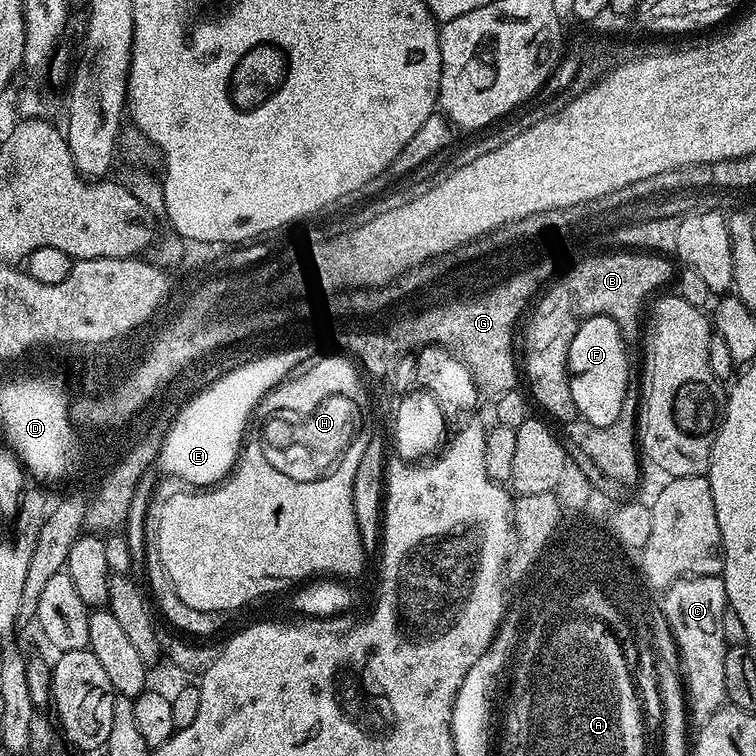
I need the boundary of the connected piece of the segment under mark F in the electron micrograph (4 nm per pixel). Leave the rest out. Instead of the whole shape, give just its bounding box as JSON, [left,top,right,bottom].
[570,316,628,428]

